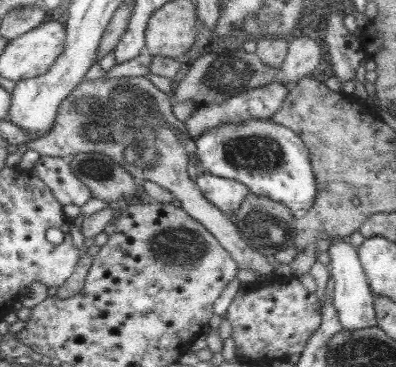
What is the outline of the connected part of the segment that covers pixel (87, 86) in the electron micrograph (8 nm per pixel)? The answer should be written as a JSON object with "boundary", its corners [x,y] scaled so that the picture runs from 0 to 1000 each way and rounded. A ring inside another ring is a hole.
{"boundary":[[[333,207],[278,215],[210,215],[189,245],[149,286],[146,316],[131,349],[104,373],[63,392],[63,403],[91,409],[101,422],[126,428],[174,425],[199,414],[255,417],[278,425],[301,452],[311,455],[338,485],[376,490],[409,507],[455,545],[457,567],[487,599],[505,605],[588,700],[601,728],[614,736],[639,736],[649,749],[692,747],[692,730],[674,706],[639,676],[629,673],[604,632],[601,613],[583,591],[563,583],[515,534],[495,496],[472,471],[475,417],[470,401],[482,384],[470,341],[439,316],[434,262],[396,240],[374,207]]]}

